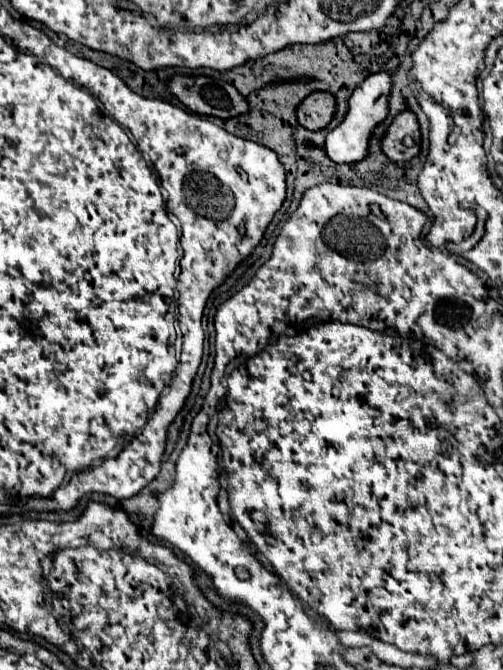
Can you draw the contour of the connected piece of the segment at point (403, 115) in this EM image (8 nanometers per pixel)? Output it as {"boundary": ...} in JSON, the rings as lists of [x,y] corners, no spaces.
{"boundary":[[[406,110],[400,112],[390,124],[382,140],[382,150],[392,162],[408,162],[420,154],[420,142],[422,142],[422,134],[420,134],[418,118],[414,112]]]}

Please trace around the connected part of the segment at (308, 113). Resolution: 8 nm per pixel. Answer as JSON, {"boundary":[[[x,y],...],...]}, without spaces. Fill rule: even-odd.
{"boundary":[[[312,92],[298,106],[298,122],[308,130],[322,130],[330,124],[336,112],[336,98],[330,92]]]}

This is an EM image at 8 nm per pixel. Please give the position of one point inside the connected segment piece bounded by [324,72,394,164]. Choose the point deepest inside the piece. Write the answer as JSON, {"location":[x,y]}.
{"location":[348,143]}

